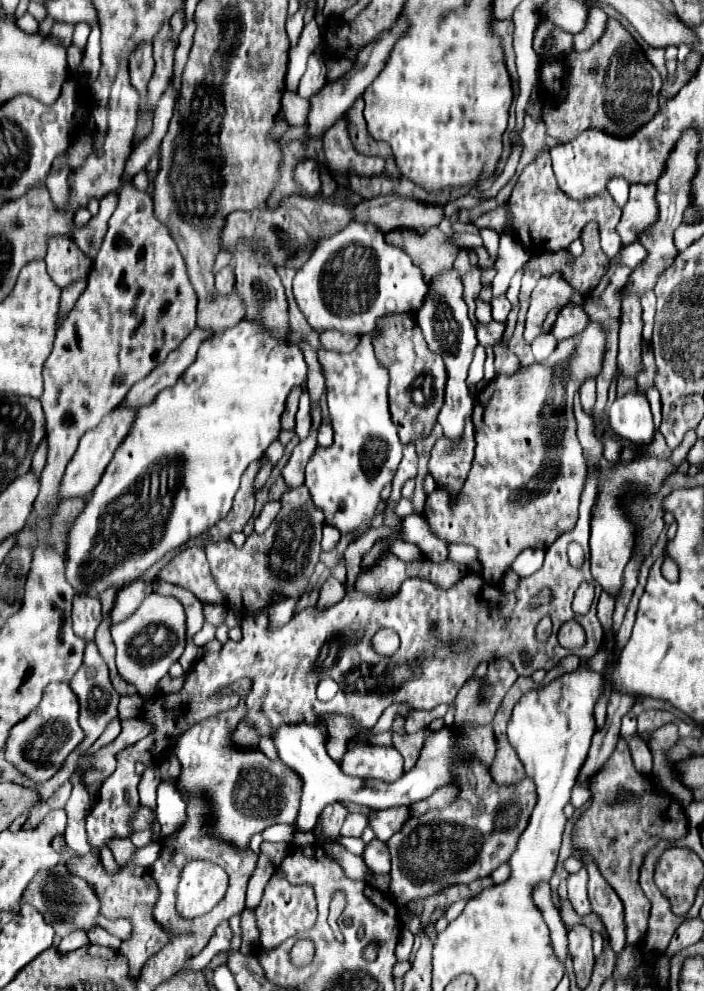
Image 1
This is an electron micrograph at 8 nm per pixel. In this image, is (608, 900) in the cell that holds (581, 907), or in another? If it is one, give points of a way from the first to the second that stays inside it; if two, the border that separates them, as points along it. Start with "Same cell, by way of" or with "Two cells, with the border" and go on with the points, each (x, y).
Two cells, with the border (585, 872), (589, 875), (587, 890), (591, 903), (591, 912)

